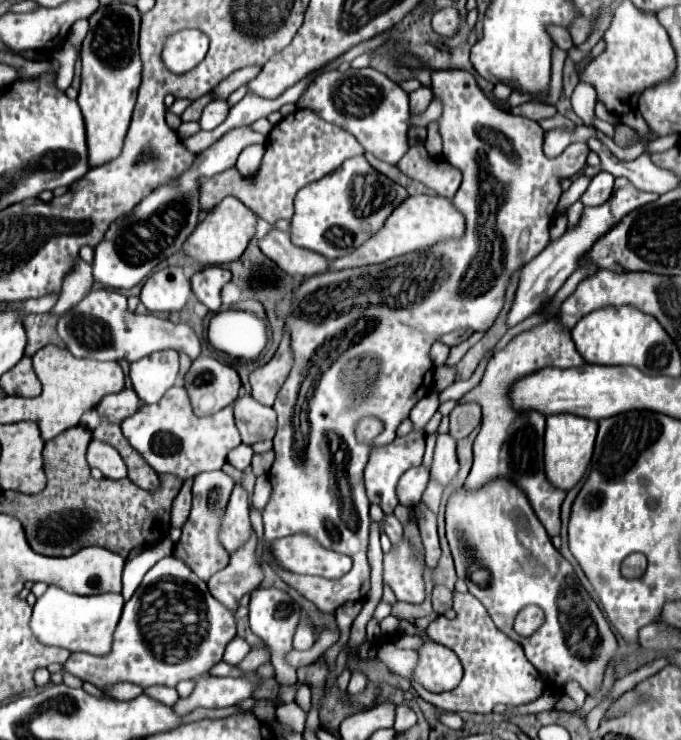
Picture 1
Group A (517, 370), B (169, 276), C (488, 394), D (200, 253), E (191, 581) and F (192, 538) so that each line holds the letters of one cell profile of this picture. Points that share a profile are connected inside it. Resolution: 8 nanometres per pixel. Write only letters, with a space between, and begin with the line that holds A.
A C
B
D
E
F

